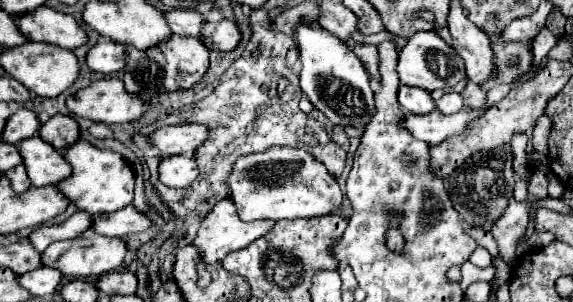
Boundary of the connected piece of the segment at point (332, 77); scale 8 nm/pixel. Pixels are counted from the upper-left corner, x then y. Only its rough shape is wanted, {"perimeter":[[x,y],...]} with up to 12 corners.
{"perimeter":[[296,27],[300,89],[334,125],[376,113],[360,57],[328,31]]}

